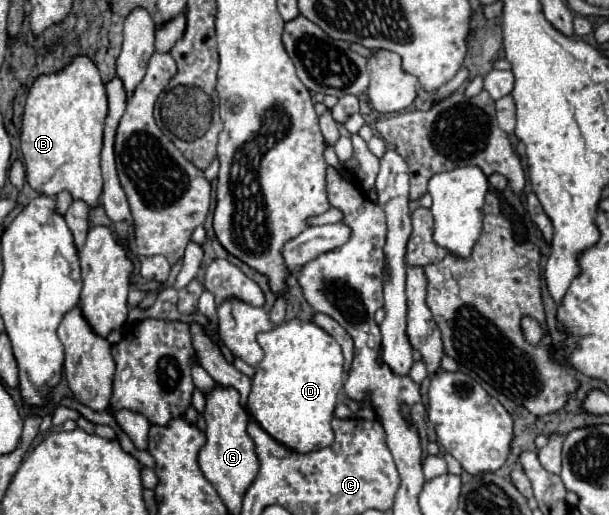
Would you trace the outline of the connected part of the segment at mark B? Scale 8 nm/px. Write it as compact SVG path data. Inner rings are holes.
M87 56L73 58L61 72L39 76L27 96L21 130L27 184L45 196L55 196L67 190L73 200L83 200L89 208L97 208L103 190L99 156L103 150L105 118L105 84L97 66Z

